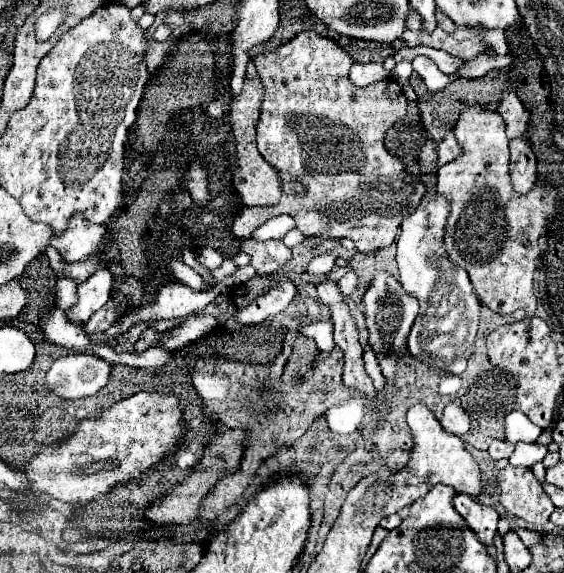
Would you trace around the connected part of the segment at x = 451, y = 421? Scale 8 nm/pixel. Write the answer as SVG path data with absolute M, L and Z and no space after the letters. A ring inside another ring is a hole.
M452 401L444 413L442 413L442 419L440 419L440 425L448 431L448 433L454 433L454 435L464 435L472 423L470 423L470 415L460 407L458 401Z

